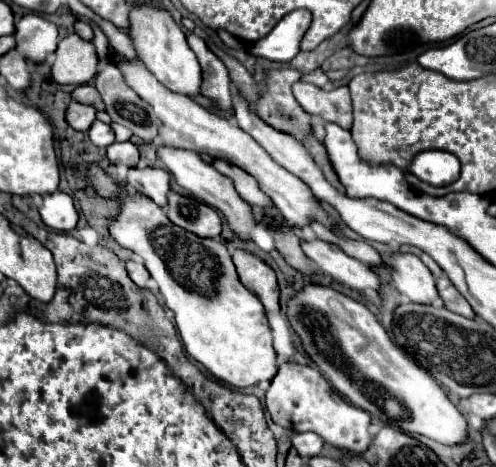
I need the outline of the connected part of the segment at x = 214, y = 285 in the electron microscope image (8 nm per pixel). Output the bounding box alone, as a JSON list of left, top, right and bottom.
[86,163,276,387]

